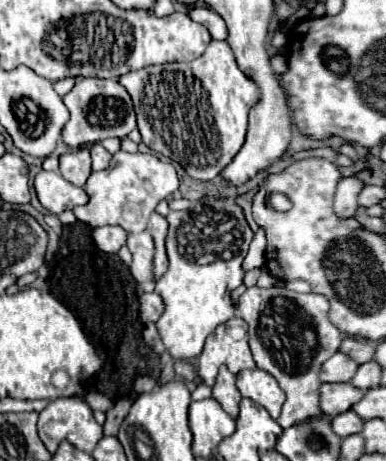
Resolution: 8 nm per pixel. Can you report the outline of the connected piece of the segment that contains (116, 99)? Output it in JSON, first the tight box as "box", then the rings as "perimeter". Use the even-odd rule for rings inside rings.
{"box":[63,79,137,149],"perimeter":[[[77,79],[77,85],[63,97],[71,119],[63,127],[63,141],[77,149],[85,143],[97,143],[107,137],[125,137],[137,127],[129,93],[117,79]]]}

